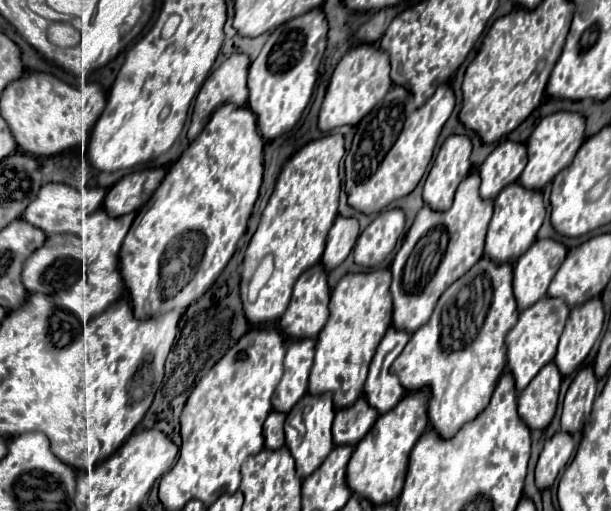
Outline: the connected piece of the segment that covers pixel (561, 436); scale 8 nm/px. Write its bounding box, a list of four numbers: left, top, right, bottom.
[536,432,576,490]

